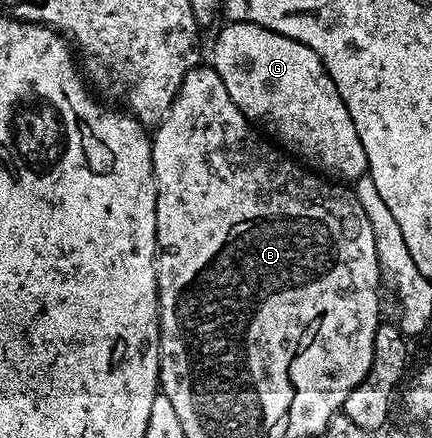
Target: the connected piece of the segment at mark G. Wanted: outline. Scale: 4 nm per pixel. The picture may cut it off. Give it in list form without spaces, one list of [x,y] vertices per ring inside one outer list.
[[[228,21],[223,25],[210,63],[222,77],[230,101],[248,122],[267,132],[281,148],[293,147],[309,168],[319,169],[336,181],[361,179],[368,170],[366,149],[362,149],[358,129],[354,129],[354,121],[350,121],[350,113],[318,53],[257,23]]]

